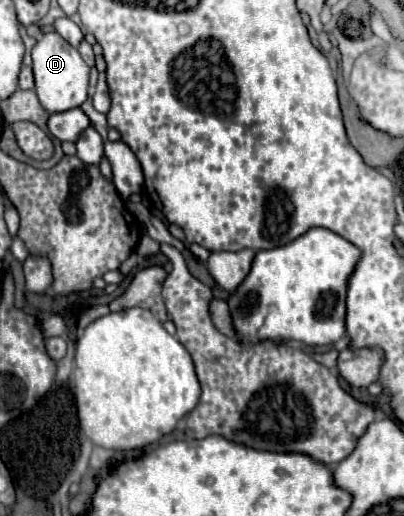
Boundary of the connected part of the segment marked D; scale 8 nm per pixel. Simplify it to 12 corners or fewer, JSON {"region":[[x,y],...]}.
{"region":[[58,32],[32,48],[36,94],[50,114],[88,98],[90,66]]}

